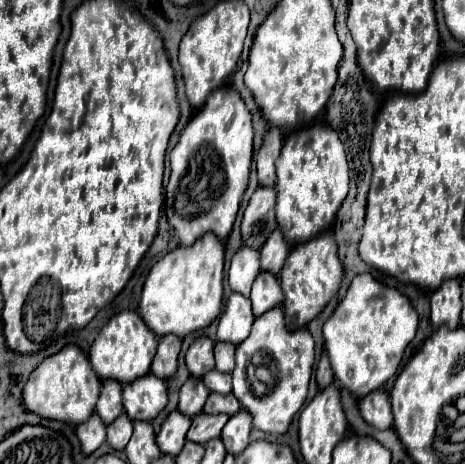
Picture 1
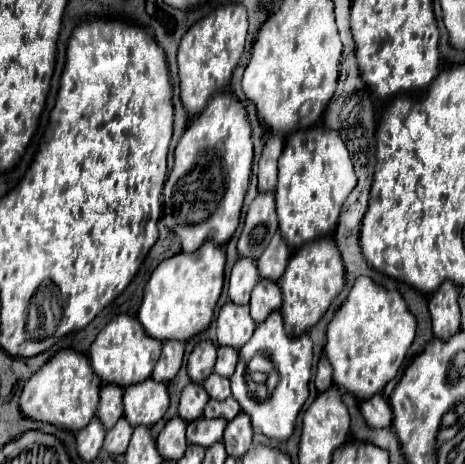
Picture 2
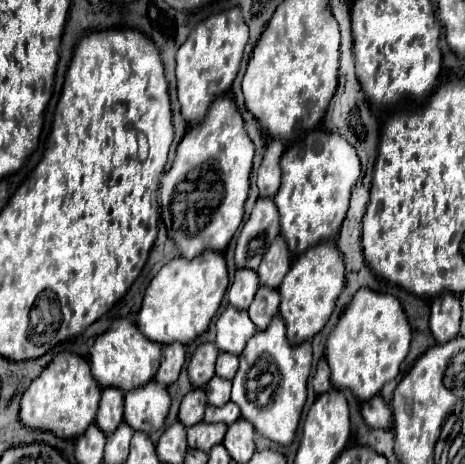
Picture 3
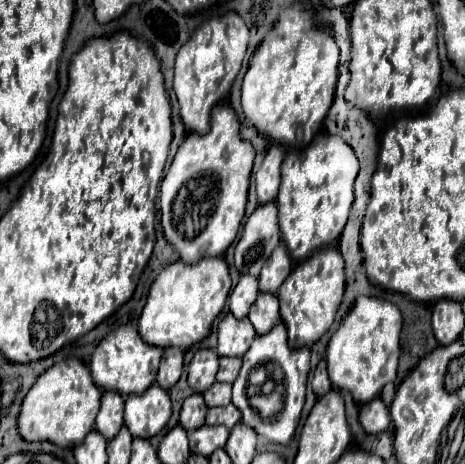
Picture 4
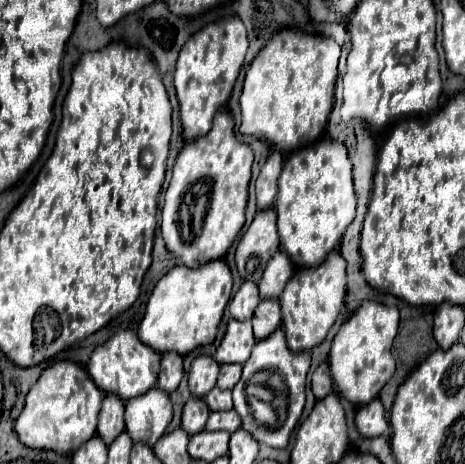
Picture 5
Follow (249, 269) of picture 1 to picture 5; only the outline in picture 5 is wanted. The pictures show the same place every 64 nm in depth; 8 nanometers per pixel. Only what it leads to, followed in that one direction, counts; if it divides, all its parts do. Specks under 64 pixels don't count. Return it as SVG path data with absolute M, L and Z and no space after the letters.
M244 280L240 290L234 294L234 298L228 304L230 316L236 320L250 320L258 302L260 302L258 284L252 280Z

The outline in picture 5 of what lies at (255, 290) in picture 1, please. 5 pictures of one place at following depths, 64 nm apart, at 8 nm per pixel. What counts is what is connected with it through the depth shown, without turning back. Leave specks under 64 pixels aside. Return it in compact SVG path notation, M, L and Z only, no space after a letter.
M262 300L252 316L252 324L254 324L254 336L256 340L266 338L268 334L274 332L274 328L278 328L282 322L280 318L280 304L278 300Z

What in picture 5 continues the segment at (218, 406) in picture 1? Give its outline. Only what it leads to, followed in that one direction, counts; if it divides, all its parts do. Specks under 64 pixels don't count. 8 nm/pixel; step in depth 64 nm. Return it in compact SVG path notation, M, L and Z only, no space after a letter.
M234 408L226 412L210 412L210 418L206 422L206 430L226 430L234 432L240 428L240 416L234 412Z

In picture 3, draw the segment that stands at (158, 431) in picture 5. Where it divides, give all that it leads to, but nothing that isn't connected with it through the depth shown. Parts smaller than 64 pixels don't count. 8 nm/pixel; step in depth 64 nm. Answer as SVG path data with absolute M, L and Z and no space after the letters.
M154 380L124 394L124 420L138 432L150 434L158 430L168 414L168 408L168 388Z

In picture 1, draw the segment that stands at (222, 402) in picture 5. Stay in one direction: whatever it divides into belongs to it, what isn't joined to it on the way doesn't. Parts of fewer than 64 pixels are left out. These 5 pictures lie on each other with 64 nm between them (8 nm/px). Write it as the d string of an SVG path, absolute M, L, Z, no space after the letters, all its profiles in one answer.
M210 370L204 378L204 384L210 392L218 392L218 394L228 394L232 392L232 384L230 384L230 374L226 372L218 372L218 370Z

